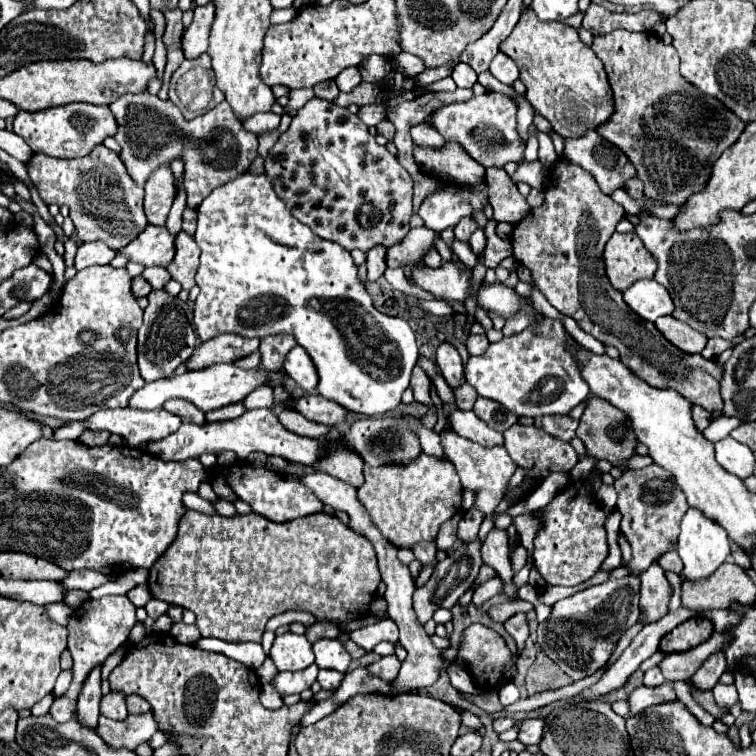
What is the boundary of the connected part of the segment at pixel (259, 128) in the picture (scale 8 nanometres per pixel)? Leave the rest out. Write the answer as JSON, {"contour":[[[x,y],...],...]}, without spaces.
{"contour":[[[257,113],[253,117],[249,117],[247,121],[243,121],[243,127],[255,135],[261,135],[261,133],[267,133],[267,131],[273,131],[279,127],[279,121],[281,117],[275,115],[275,113]]]}

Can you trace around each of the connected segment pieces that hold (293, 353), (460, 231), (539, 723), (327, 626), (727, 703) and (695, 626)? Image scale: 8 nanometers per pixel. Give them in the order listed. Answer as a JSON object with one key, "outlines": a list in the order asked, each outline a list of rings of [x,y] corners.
{"outlines":[[[[293,347],[283,363],[283,371],[295,379],[295,383],[305,389],[305,391],[313,391],[317,389],[317,371],[313,367],[313,361],[309,359],[307,351],[303,347]]],[[[461,219],[461,223],[453,229],[455,231],[455,239],[459,239],[461,243],[467,243],[469,245],[469,237],[471,237],[471,233],[477,229],[477,223],[473,221],[473,219]]],[[[523,719],[519,741],[523,745],[531,745],[531,743],[537,745],[541,741],[541,733],[543,733],[543,719]]],[[[321,621],[309,625],[307,633],[305,633],[305,637],[307,637],[309,643],[315,643],[321,637],[337,637],[337,635],[339,635],[337,627],[333,627],[331,623],[321,623]]],[[[717,683],[713,687],[713,695],[715,695],[715,703],[719,707],[725,707],[725,709],[731,709],[735,703],[739,703],[739,695],[737,695],[735,685],[721,685],[721,683]]],[[[701,615],[687,619],[685,623],[677,625],[673,631],[669,631],[661,643],[659,649],[663,653],[673,653],[673,651],[689,651],[701,643],[705,643],[713,635],[713,623],[709,619],[703,619]]]]}

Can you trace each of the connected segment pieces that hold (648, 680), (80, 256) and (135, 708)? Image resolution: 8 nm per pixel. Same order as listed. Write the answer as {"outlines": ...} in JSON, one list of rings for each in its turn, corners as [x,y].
{"outlines":[[[[653,667],[653,669],[645,671],[645,679],[643,679],[643,685],[647,685],[647,687],[657,687],[659,683],[665,683],[665,677],[661,675],[659,667]]],[[[81,243],[75,257],[75,269],[81,271],[89,265],[107,265],[115,257],[115,251],[109,249],[105,243]]],[[[129,695],[127,697],[127,711],[129,713],[145,713],[149,709],[151,709],[149,707],[149,701],[141,699],[141,695]]]]}

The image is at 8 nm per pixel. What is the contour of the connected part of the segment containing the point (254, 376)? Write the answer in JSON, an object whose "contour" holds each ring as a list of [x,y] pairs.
{"contour":[[[215,363],[213,367],[205,367],[201,371],[187,371],[183,375],[173,375],[169,379],[165,377],[165,379],[145,383],[141,389],[137,389],[133,393],[133,397],[129,399],[129,407],[143,409],[143,411],[153,411],[153,409],[163,409],[163,405],[169,399],[185,399],[185,401],[197,405],[201,411],[207,413],[207,411],[215,411],[215,409],[221,409],[225,405],[243,401],[247,397],[247,393],[251,393],[259,385],[265,385],[267,379],[269,379],[267,373],[243,371],[235,365]]]}

